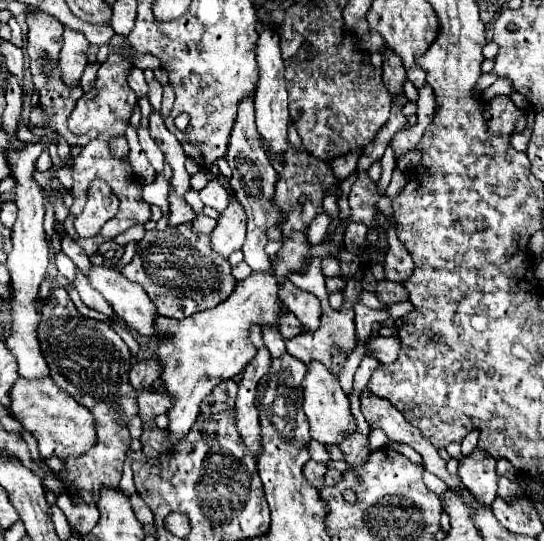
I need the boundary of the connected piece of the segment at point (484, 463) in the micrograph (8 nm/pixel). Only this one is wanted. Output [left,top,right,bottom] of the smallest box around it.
[458,449,498,505]

